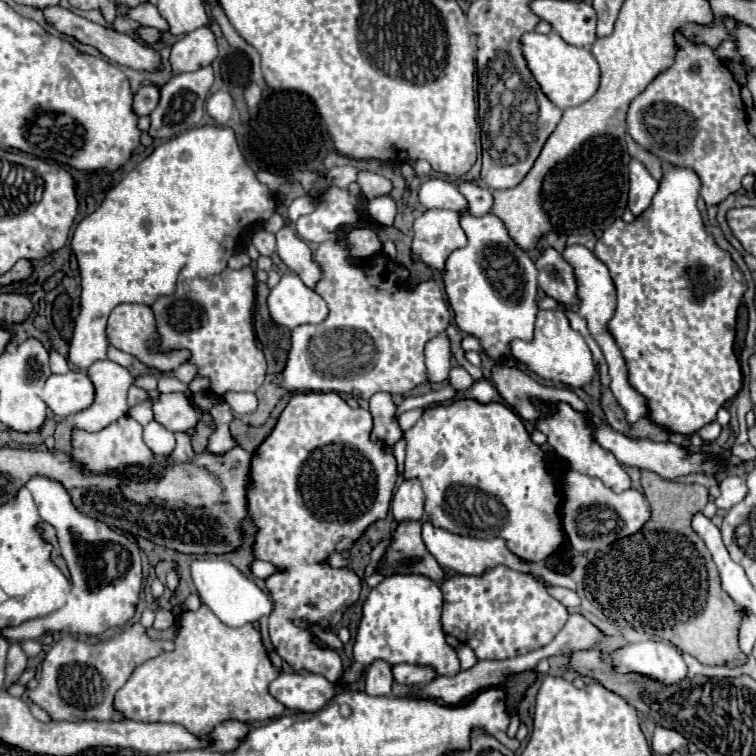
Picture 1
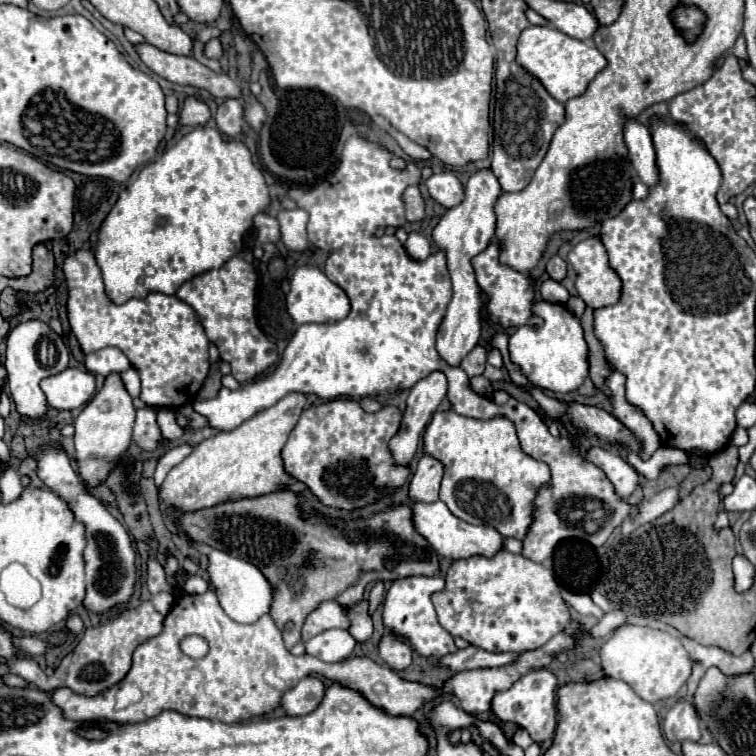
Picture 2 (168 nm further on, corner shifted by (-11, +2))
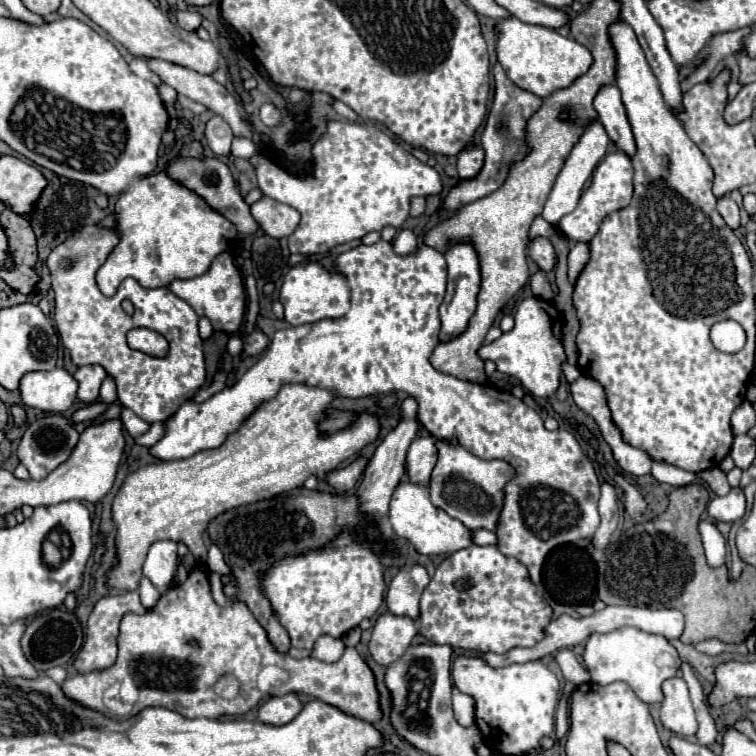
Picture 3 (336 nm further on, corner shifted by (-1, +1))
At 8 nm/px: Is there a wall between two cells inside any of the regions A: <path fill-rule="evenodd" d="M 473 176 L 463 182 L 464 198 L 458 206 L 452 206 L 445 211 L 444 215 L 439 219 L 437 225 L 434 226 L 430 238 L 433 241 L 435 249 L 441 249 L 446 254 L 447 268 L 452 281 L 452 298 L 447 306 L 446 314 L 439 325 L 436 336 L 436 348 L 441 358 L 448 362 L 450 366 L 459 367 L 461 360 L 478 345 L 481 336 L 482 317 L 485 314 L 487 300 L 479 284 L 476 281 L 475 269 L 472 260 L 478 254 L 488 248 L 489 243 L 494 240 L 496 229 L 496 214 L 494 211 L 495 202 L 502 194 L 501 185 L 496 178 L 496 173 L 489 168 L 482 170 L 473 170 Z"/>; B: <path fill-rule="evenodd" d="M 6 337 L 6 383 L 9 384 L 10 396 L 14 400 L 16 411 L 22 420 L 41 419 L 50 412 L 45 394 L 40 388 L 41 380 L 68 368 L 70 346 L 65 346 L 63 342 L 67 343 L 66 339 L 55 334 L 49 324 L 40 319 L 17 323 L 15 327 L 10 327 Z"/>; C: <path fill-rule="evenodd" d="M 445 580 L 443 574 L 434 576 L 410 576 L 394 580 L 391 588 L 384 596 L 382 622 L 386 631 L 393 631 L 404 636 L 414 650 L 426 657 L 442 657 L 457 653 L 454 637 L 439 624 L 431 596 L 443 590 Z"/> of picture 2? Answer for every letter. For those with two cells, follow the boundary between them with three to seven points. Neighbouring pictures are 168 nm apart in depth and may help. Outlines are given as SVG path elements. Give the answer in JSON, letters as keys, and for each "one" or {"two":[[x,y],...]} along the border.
{"A":"one","B":"one","C":"one"}

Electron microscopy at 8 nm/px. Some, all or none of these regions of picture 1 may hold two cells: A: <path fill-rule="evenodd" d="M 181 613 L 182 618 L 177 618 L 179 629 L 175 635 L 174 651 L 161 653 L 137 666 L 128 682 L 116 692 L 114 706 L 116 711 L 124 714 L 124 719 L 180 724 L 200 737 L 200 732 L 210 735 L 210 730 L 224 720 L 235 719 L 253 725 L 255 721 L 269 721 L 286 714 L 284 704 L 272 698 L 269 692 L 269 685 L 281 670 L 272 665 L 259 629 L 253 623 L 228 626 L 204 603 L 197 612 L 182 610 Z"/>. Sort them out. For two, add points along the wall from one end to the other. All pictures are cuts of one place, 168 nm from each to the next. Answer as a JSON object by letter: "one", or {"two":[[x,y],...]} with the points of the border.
{"A":"one"}

